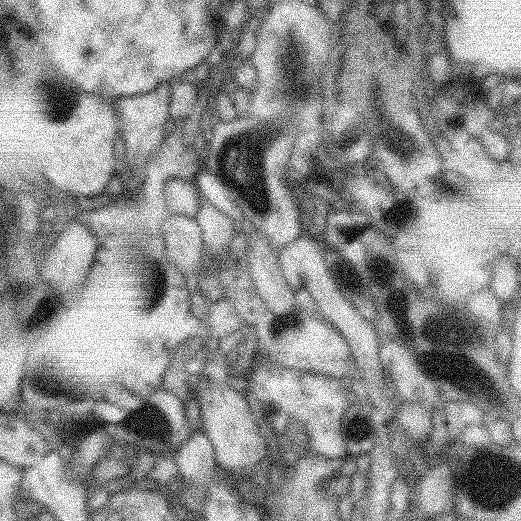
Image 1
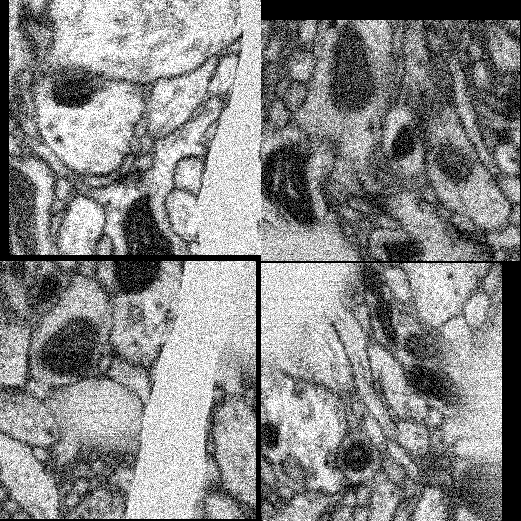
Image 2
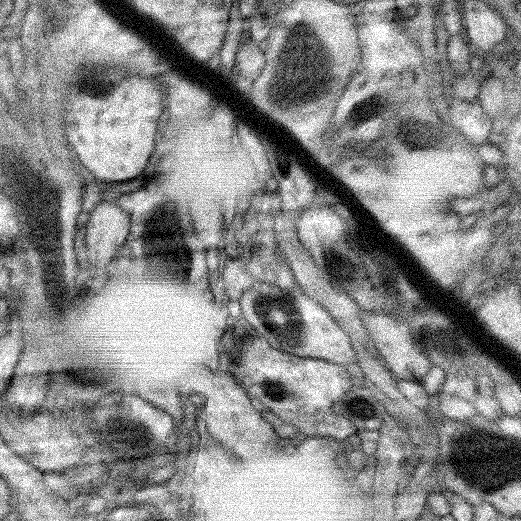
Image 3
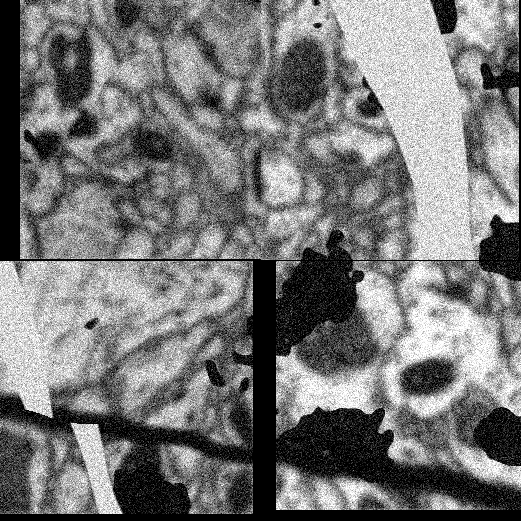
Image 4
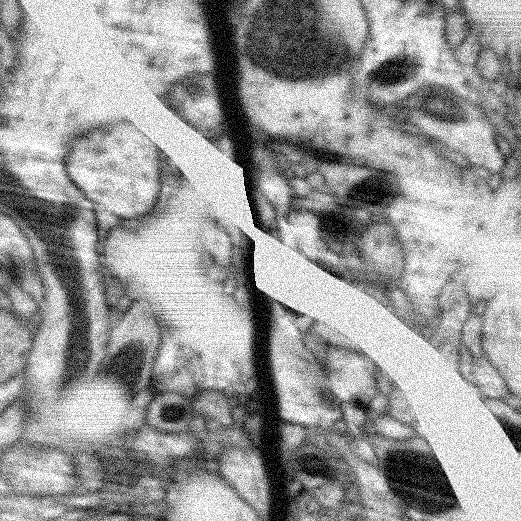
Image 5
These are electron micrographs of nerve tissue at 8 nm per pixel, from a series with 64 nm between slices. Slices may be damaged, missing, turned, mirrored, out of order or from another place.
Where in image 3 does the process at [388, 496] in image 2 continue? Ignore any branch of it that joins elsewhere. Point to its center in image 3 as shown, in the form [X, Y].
[392, 463]

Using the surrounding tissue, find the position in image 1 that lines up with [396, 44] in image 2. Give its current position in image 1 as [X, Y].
[344, 46]

